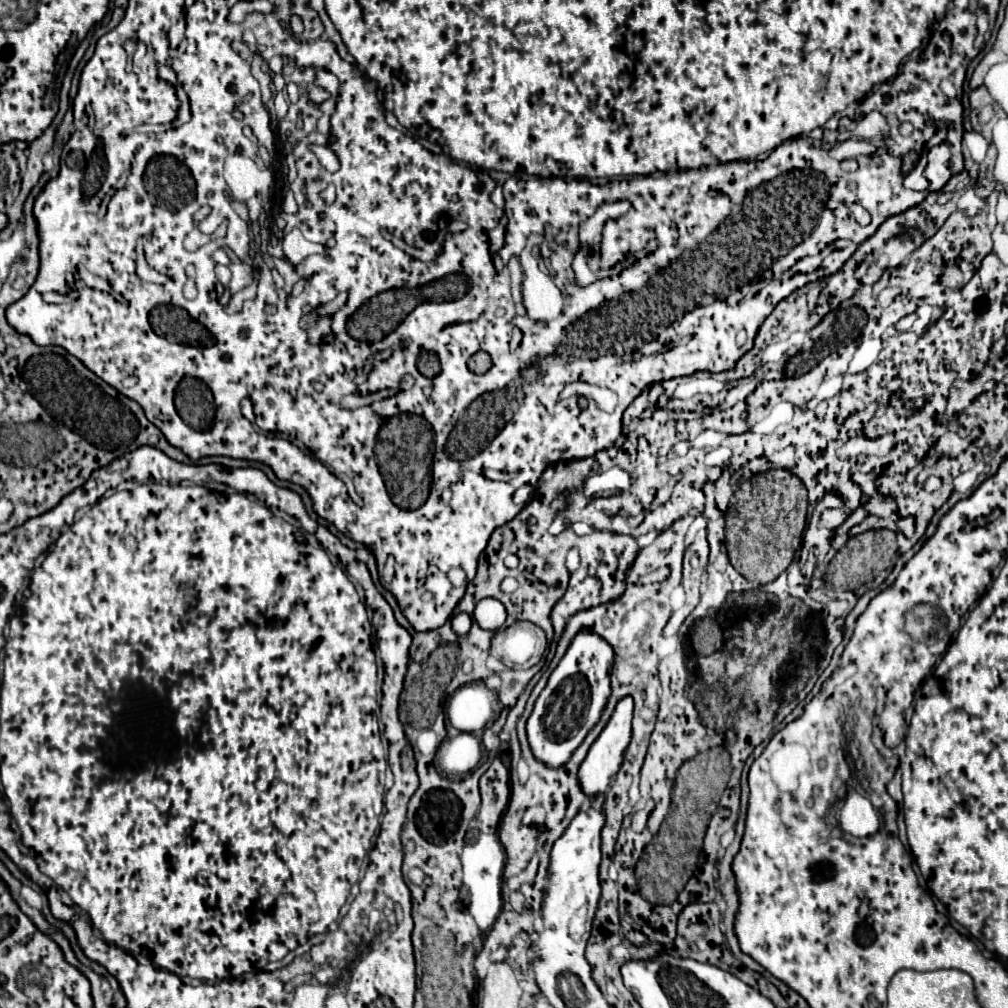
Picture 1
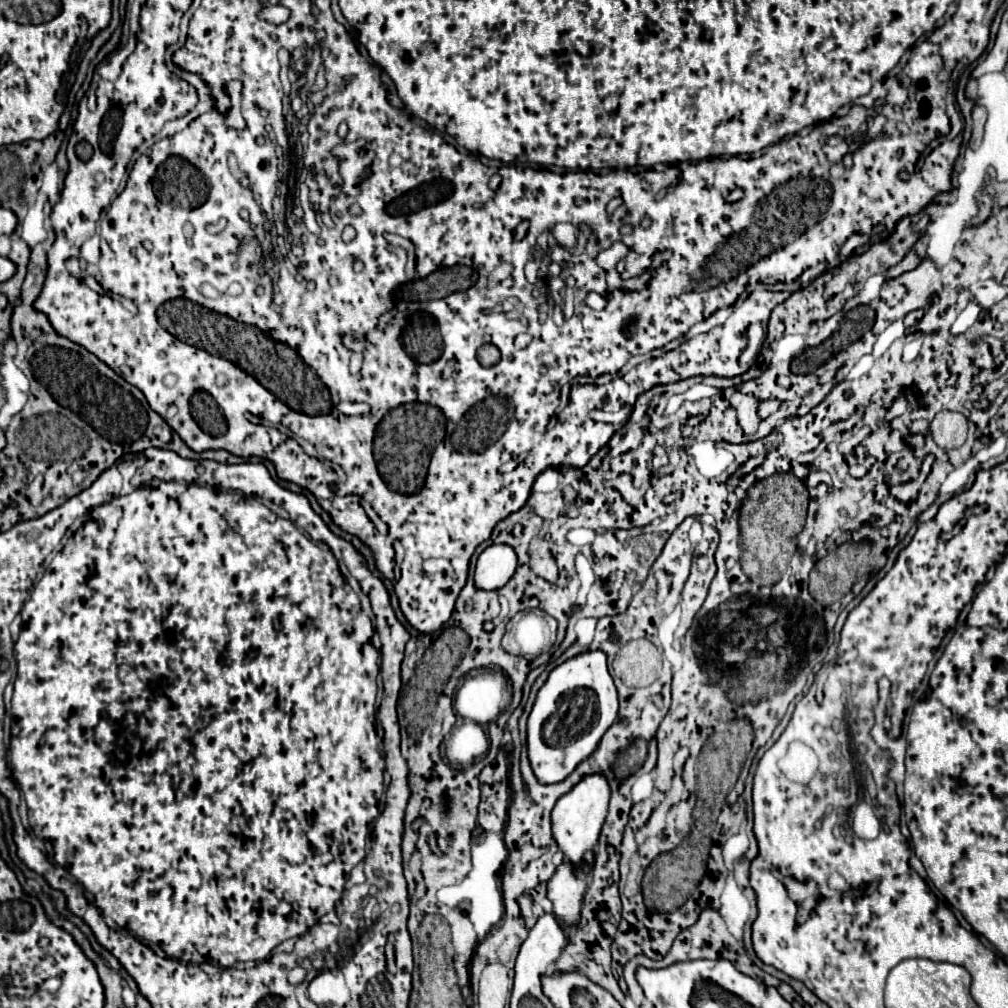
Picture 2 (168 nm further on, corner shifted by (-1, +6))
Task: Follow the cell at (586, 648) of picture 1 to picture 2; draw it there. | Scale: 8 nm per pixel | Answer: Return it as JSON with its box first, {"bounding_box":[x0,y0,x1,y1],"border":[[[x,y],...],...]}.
{"bounding_box":[527,650,617,784],"border":[[[601,650],[583,652],[557,666],[541,686],[527,722],[527,752],[531,770],[541,784],[563,782],[599,746],[607,728],[617,720],[617,690],[607,670],[607,656]]]}

